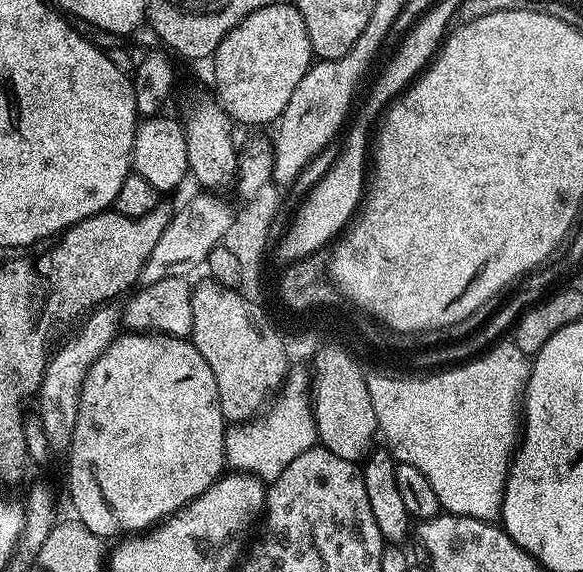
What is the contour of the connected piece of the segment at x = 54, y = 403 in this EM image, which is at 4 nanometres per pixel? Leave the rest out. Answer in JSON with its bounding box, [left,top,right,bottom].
[37,305,121,449]

